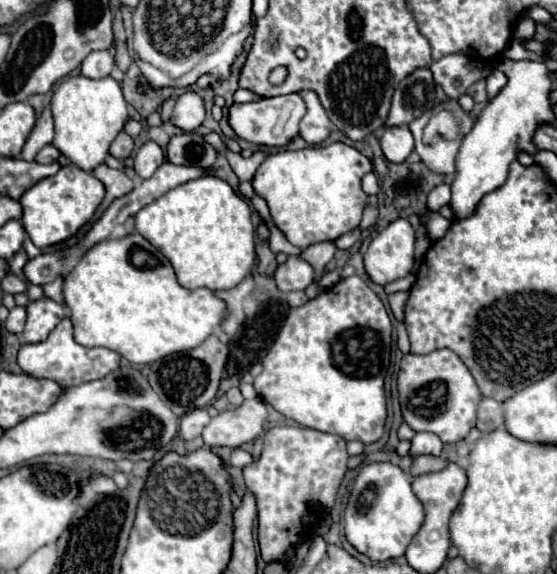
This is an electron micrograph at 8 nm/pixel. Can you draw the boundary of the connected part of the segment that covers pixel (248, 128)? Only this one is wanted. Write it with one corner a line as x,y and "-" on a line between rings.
288,93
288,95
276,95
268,99
260,99
254,103
232,103
228,109
228,125
234,129
234,133
240,139
246,139
254,145
266,145
266,147
284,147
294,137
298,137
300,119
306,115
306,103
302,95

